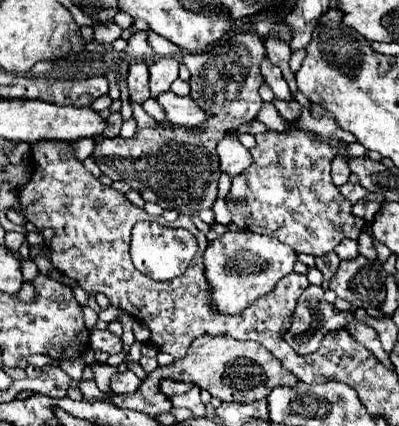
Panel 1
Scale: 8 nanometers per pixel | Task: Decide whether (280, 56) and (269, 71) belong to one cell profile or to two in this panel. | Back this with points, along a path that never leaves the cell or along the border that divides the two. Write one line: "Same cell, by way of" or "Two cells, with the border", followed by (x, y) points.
Two cells, with the border (266, 58), (269, 58), (277, 67), (280, 67), (292, 94)

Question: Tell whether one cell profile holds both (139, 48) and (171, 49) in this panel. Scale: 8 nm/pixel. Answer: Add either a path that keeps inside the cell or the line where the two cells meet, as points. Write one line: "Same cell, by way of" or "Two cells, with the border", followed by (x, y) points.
Two cells, with the border (146, 31), (146, 33), (148, 33), (148, 43), (150, 44), (150, 47), (152, 47), (154, 53), (156, 54), (156, 57)

